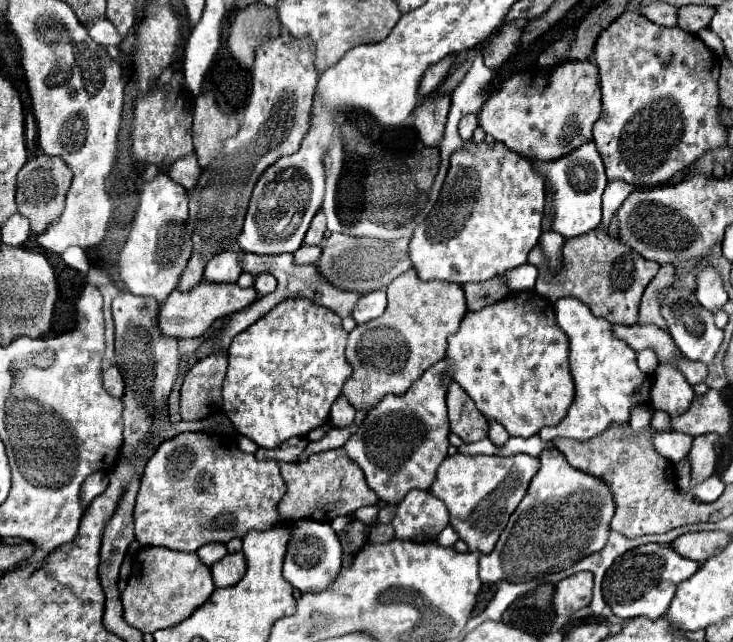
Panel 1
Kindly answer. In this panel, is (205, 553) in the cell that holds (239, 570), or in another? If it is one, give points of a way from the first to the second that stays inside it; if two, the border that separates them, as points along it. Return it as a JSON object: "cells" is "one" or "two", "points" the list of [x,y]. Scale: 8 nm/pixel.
{"cells":"two","points":[[210,568],[211,565],[213,565],[213,563],[220,561],[221,559],[223,559],[223,557],[225,557],[225,555],[228,555],[228,553]]}

